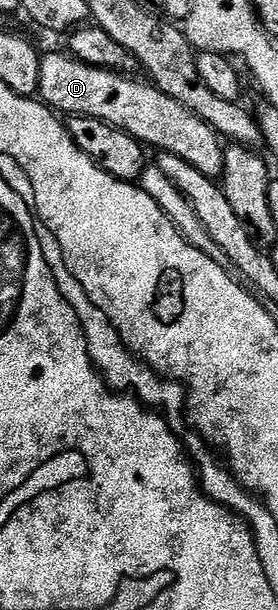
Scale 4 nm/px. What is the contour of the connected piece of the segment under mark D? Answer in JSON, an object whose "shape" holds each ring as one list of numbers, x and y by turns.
{"shape":[[45,53,42,57,39,97,45,106,64,116,81,114,97,118,134,136,145,147,157,146,157,151,194,164,194,168,206,176,219,179,223,175,225,147,222,139,194,112,178,104,178,100,170,100,170,96,163,94,151,81,139,82,132,78,136,76,118,70,103,70,73,58,71,53,63,53]]}

